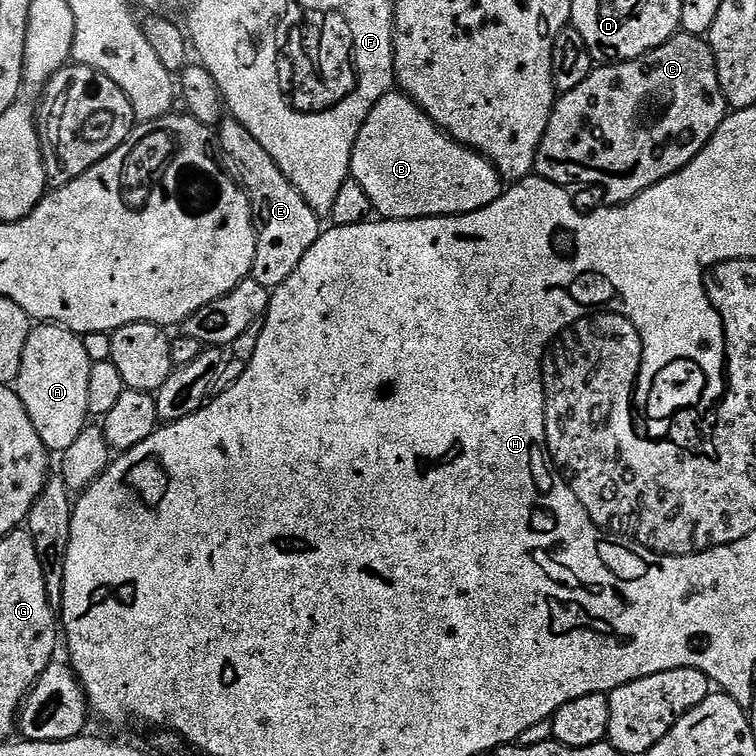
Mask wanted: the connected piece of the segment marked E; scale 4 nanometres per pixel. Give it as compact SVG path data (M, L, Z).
M225 118L220 121L218 148L226 160L226 155L228 155L227 163L231 165L234 172L234 167L236 167L235 175L242 181L242 187L248 194L248 201L252 203L252 215L256 222L256 253L254 254L251 279L262 282L262 286L266 286L269 290L275 290L279 284L286 282L286 278L290 278L290 274L294 274L298 262L302 262L302 258L306 258L306 250L310 250L310 246L314 246L314 242L318 242L322 231L321 217L317 216L313 208L308 205L304 195L288 181L286 174L282 174L282 170L278 170L278 162L274 162L274 158L270 158L270 154L266 154L266 150L262 150L258 138L254 138L254 134L250 134L250 130L243 128L236 119Z

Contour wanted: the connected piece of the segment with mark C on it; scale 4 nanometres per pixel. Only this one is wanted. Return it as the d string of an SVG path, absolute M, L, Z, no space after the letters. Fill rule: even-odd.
M677 34L644 56L593 67L582 86L563 93L552 107L534 172L561 186L597 184L613 205L623 204L683 170L710 142L729 112L707 39Z

